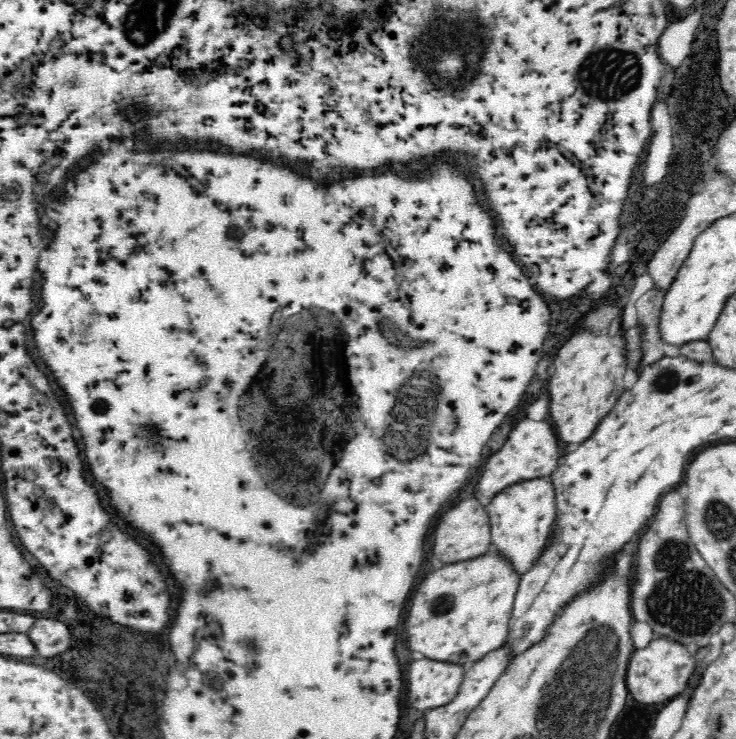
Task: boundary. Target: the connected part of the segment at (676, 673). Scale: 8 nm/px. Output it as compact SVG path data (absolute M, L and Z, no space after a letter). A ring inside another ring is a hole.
M658 638L658 640L652 640L648 648L634 652L628 666L628 676L626 676L628 690L634 696L634 700L642 704L664 702L668 698L674 698L688 686L688 680L692 678L694 668L696 668L696 660L686 646L672 642L668 638Z

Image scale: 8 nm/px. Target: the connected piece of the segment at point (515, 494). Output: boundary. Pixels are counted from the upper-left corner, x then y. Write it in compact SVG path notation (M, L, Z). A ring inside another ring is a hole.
M532 478L508 486L486 506L492 526L492 544L504 554L518 574L526 574L534 565L540 548L549 538L557 517L554 483L549 478Z

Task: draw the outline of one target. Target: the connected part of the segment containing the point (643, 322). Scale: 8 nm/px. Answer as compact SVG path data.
M652 289L634 304L638 315L636 327L640 331L640 362L635 369L638 376L644 367L652 365L666 356L664 353L664 343L666 342L663 341L659 329L664 297L662 291Z

